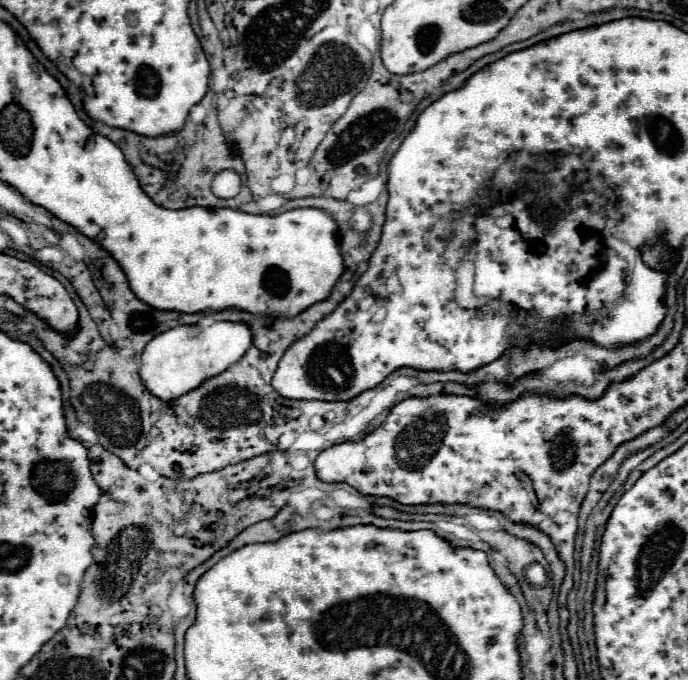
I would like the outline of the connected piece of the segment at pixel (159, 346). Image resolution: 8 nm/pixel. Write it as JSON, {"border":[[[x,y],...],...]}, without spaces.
{"border":[[[215,322],[213,326],[177,326],[165,334],[157,334],[141,354],[139,376],[145,388],[161,398],[173,402],[183,394],[199,388],[207,378],[213,378],[235,364],[251,346],[251,332],[239,322]]]}

